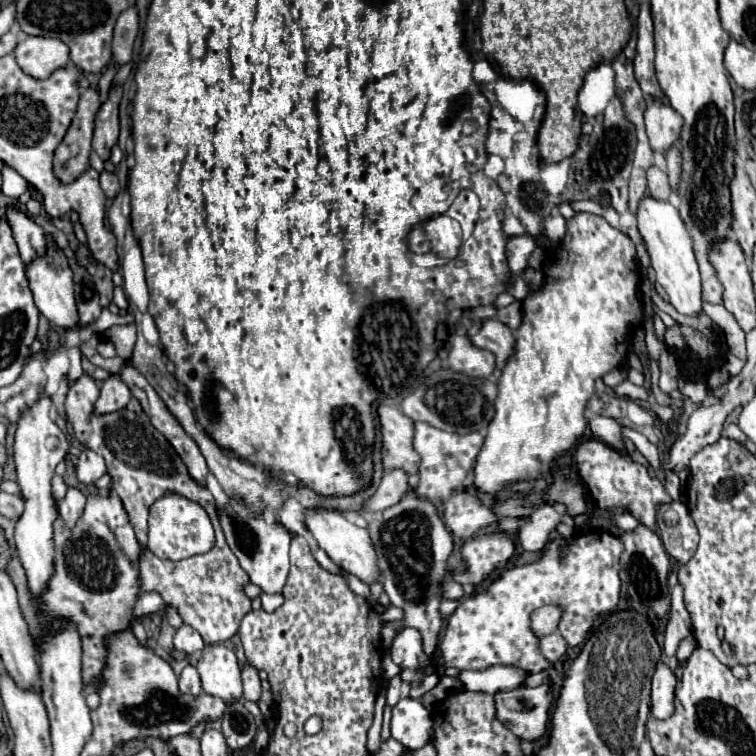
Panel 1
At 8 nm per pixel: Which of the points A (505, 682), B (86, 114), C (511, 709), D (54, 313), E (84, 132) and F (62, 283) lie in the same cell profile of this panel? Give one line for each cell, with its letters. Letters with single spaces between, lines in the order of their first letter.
A
B E
C
D F

